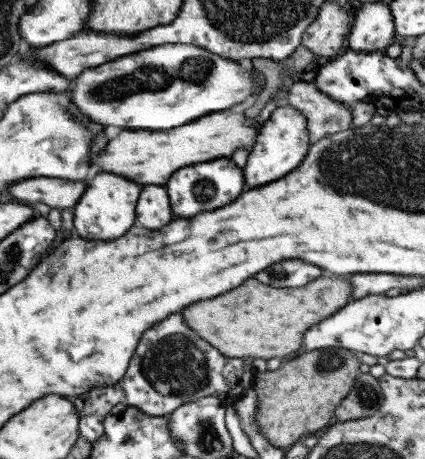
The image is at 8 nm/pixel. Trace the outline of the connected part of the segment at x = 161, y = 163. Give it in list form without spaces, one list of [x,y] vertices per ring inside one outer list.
[[[227,109],[202,116],[179,128],[169,129],[167,134],[125,130],[119,134],[119,138],[109,141],[102,151],[103,154],[93,153],[90,158],[101,166],[101,172],[113,172],[117,176],[128,178],[141,185],[165,186],[169,177],[184,166],[231,157],[241,146],[245,146],[250,151],[263,123],[262,120],[251,119],[248,124],[242,109]]]

